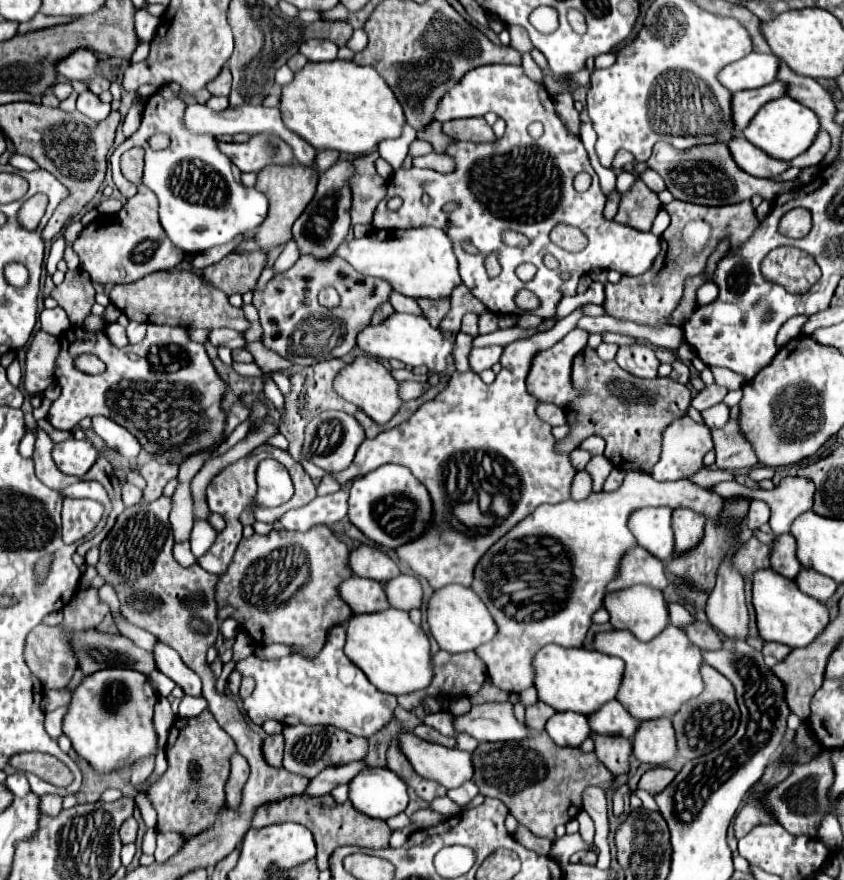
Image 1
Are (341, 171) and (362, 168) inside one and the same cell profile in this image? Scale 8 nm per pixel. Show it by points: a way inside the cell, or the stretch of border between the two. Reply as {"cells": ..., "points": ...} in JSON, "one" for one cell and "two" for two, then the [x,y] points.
{"cells":"two","points":[[349,159],[349,162],[353,168],[353,176],[348,180],[348,184],[352,195],[352,203],[349,211],[350,224],[352,226]]}

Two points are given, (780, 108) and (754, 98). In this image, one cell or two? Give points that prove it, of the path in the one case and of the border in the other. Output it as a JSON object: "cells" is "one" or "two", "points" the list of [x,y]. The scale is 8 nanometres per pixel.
{"cells":"two","points":[[742,133],[743,129],[749,126],[751,119],[755,117],[763,105],[788,94]]}

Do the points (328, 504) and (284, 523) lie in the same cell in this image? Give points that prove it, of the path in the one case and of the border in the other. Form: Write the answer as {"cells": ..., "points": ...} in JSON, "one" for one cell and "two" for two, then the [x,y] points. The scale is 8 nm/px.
{"cells":"one","points":[[306,511]]}

